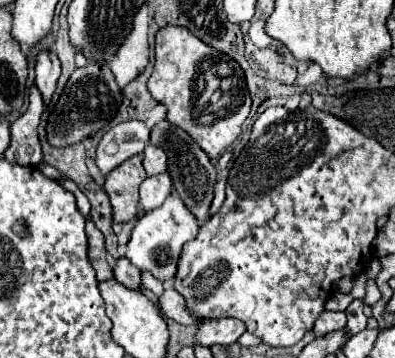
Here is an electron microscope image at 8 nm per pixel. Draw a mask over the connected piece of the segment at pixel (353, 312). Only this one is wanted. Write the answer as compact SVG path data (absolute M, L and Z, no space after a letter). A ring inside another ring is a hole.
M354 299L348 309L346 309L346 315L348 315L348 337L356 335L358 331L366 329L366 313L364 313L364 303L360 299Z

